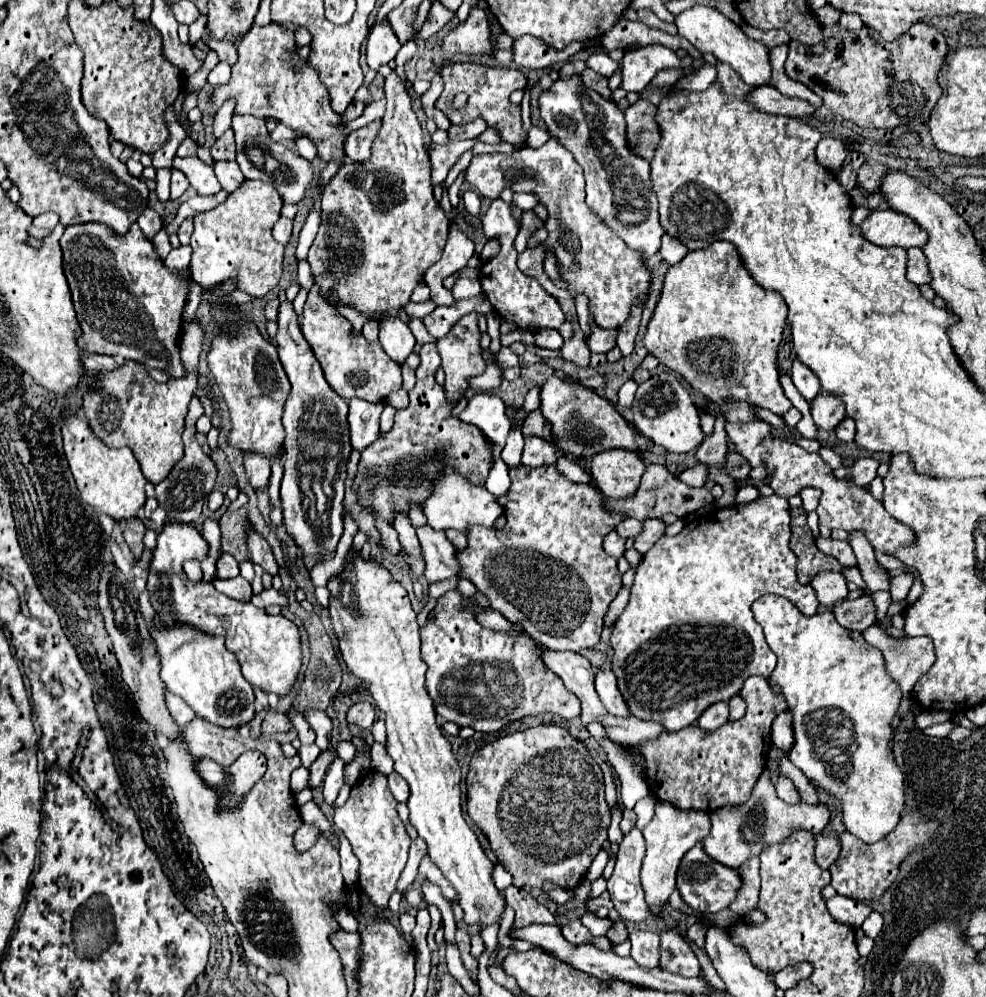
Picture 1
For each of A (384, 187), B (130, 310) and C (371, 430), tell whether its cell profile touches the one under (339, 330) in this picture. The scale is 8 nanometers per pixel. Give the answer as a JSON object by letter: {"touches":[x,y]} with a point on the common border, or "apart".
{"A":{"touches":[326,300]},"B":"apart","C":{"touches":[365,400]}}

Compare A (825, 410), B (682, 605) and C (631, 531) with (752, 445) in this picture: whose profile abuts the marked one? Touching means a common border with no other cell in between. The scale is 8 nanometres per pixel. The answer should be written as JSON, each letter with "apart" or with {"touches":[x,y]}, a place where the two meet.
{"A":"apart","B":{"touches":[781,496]},"C":"apart"}

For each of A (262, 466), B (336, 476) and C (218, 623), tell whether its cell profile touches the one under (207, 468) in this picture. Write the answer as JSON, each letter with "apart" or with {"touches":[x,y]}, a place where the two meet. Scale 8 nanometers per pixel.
{"A":"apart","B":"apart","C":{"touches":[179,522]}}

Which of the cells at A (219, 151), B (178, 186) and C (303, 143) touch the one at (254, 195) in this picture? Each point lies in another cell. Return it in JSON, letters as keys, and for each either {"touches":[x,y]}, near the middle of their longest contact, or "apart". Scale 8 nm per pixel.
{"A":"apart","B":"apart","C":"apart"}

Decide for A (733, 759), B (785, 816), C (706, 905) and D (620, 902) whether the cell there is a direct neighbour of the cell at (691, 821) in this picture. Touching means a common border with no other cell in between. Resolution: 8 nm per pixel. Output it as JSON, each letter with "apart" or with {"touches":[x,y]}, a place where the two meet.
{"A":{"touches":[683,807]},"B":{"touches":[709,829]},"C":{"touches":[680,862]},"D":{"touches":[640,872]}}

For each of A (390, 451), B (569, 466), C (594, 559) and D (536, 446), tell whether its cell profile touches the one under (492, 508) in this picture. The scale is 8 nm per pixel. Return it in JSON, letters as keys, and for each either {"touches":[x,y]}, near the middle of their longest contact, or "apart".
{"A":{"touches":[442,472]},"B":"apart","C":{"touches":[480,525]},"D":"apart"}

